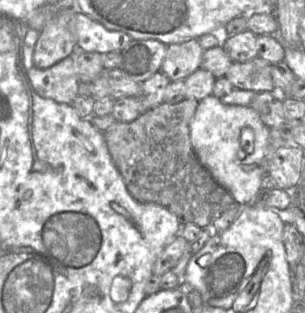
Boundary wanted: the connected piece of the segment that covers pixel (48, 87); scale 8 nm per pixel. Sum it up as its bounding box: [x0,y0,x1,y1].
[22,26,79,104]

